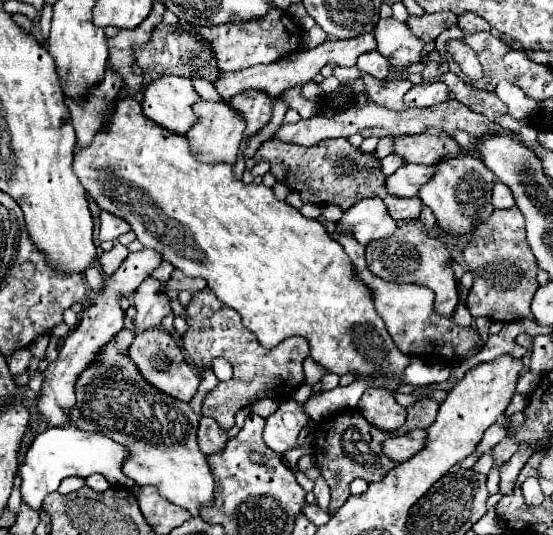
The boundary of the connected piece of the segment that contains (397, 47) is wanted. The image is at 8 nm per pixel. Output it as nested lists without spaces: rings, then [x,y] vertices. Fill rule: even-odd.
[[[394,17],[380,19],[374,29],[378,51],[390,59],[390,65],[404,69],[408,63],[418,63],[424,41],[418,39],[410,27]]]

